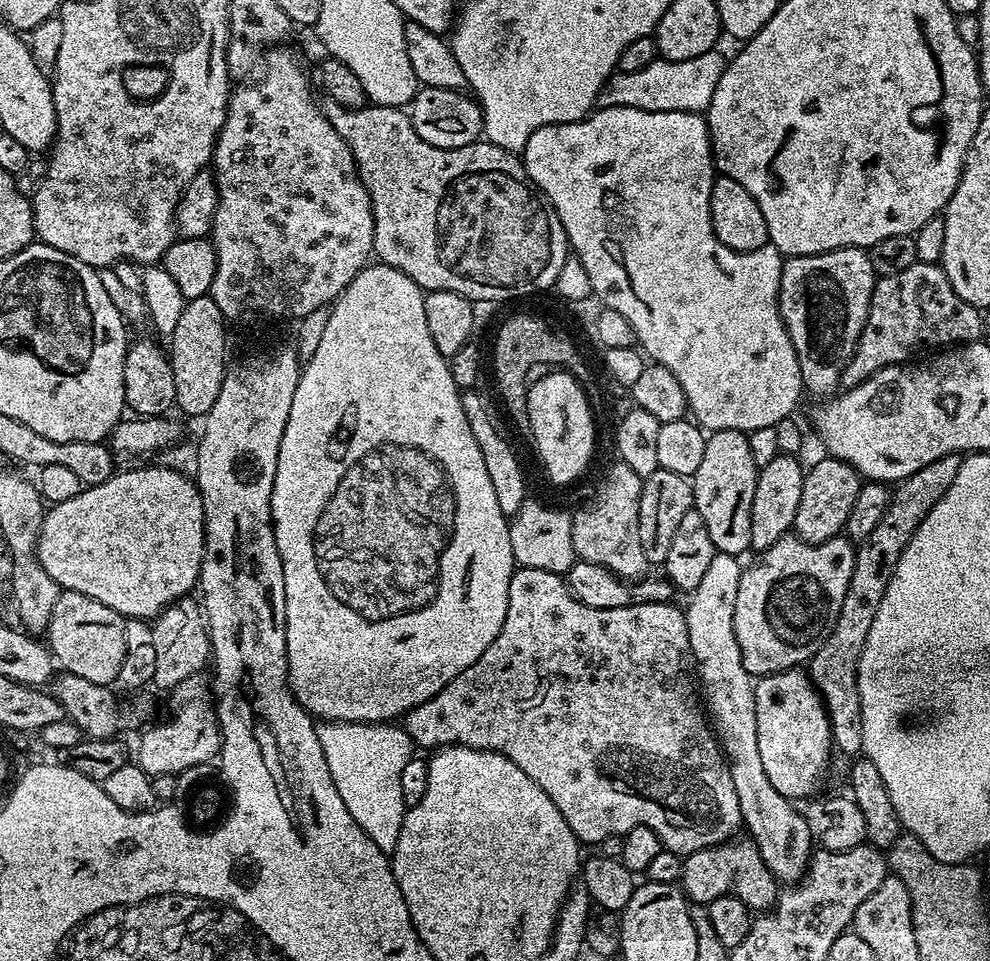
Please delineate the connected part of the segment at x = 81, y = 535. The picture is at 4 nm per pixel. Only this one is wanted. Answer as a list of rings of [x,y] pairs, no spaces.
[[[132,468],[129,472],[120,470],[106,482],[85,487],[74,498],[51,505],[44,513],[40,537],[36,543],[36,560],[42,562],[42,570],[46,570],[46,574],[50,574],[50,578],[54,578],[54,582],[58,582],[61,589],[86,594],[90,598],[102,602],[102,606],[110,606],[110,610],[114,610],[119,616],[132,617],[147,622],[157,617],[169,604],[187,597],[195,584],[197,587],[202,576],[203,553],[204,511],[202,510],[202,493],[196,489],[195,479],[191,475],[183,476],[182,473],[175,472],[172,468]]]

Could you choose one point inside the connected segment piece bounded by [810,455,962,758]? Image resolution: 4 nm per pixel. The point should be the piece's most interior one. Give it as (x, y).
(835, 668)

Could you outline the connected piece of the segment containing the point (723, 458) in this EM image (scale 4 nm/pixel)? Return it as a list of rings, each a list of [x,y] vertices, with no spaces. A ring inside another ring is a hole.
[[[718,430],[706,439],[706,451],[702,454],[702,463],[698,466],[692,481],[692,502],[702,514],[702,522],[706,522],[706,530],[710,530],[710,542],[714,542],[717,552],[725,552],[731,556],[743,557],[744,551],[752,548],[750,542],[750,518],[754,506],[754,486],[757,474],[754,454],[750,454],[750,442],[745,433],[738,430]]]

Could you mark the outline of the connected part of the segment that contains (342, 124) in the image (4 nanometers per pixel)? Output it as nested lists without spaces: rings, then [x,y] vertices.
[[[330,99],[323,101],[324,116],[342,134],[342,138],[350,146],[352,156],[356,160],[356,169],[360,171],[360,181],[364,183],[365,190],[370,194],[372,213],[374,214],[374,242],[372,250],[379,263],[390,266],[394,270],[402,270],[406,278],[410,278],[425,293],[438,290],[450,290],[454,294],[462,294],[466,299],[479,302],[479,300],[512,300],[515,296],[532,296],[543,288],[551,289],[556,283],[558,272],[570,253],[568,239],[564,233],[562,222],[552,208],[551,202],[540,195],[540,189],[528,177],[524,168],[523,159],[517,153],[507,152],[498,146],[487,142],[477,142],[458,146],[457,148],[439,148],[430,146],[414,130],[411,115],[398,108],[381,108],[379,106],[365,106],[359,108],[343,108],[338,102]]]

